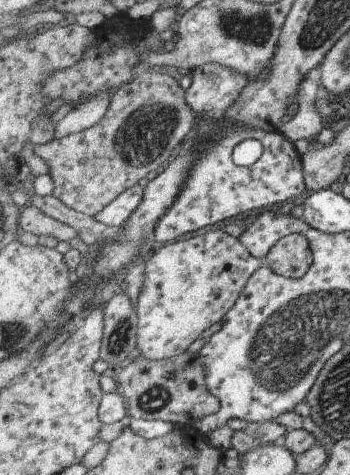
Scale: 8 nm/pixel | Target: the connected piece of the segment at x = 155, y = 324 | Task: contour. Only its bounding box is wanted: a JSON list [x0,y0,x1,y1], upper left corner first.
[136,229,263,361]

